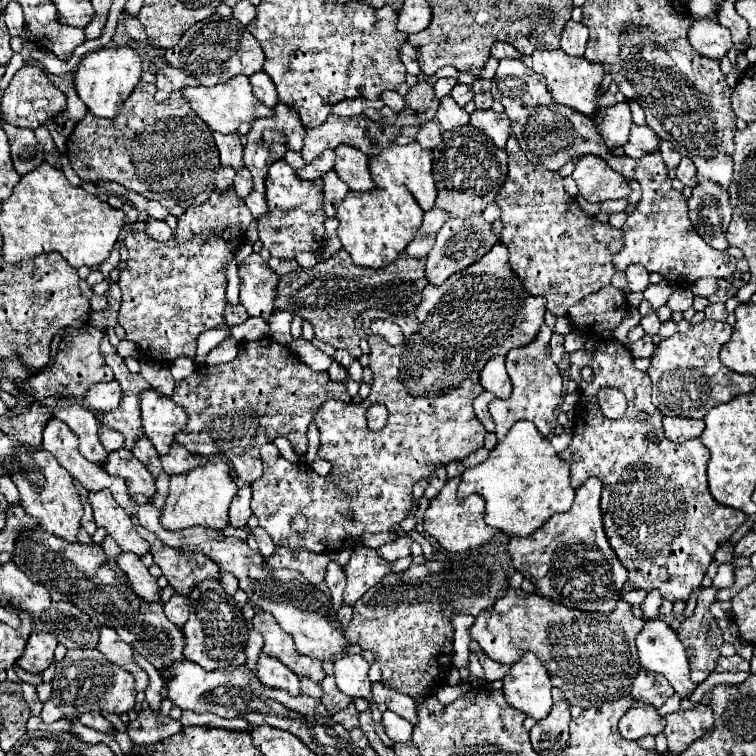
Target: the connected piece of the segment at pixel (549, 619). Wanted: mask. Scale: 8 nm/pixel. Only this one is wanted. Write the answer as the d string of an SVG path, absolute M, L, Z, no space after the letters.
M509 586L505 596L495 600L493 608L477 616L469 632L495 662L513 664L521 652L533 652L549 670L551 684L565 694L569 704L591 708L631 694L631 684L639 672L635 636L643 624L641 618L633 616L625 600L619 600L617 608L609 614L581 612L569 610L551 598Z

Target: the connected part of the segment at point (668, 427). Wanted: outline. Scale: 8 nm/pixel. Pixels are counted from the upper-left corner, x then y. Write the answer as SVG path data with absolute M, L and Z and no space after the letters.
M663 418L663 430L665 436L673 442L685 442L691 438L697 438L703 432L705 424L703 420L693 420L693 418Z

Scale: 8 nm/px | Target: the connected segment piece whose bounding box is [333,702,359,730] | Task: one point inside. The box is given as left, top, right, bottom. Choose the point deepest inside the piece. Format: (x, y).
(347, 717)

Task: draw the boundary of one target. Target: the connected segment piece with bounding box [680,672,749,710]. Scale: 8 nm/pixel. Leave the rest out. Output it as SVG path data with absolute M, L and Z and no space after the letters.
M723 672L711 673L705 681L700 683L697 688L692 693L689 699L682 699L680 703L681 710L688 710L689 708L693 708L695 705L702 701L702 698L705 694L712 689L713 687L717 686L718 684L736 684L741 683L745 678L749 676L749 672Z

